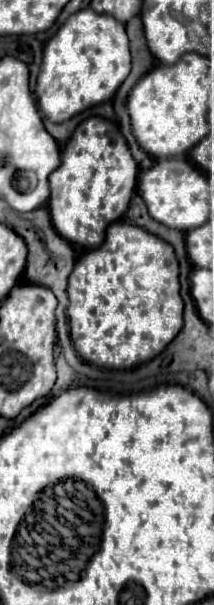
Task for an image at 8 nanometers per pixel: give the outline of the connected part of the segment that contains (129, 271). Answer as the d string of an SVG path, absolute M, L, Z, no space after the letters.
M116 222L106 230L106 240L100 248L94 248L90 252L86 252L86 256L82 256L76 266L74 272L70 274L68 280L68 298L70 298L70 306L68 306L68 324L70 324L70 338L74 344L76 354L86 362L86 364L94 364L100 368L110 368L110 370L126 370L126 368L134 368L138 364L144 364L152 358L156 358L174 338L176 334L182 330L184 326L184 302L180 296L180 282L178 282L178 260L174 254L174 248L170 248L170 244L166 244L164 240L158 240L156 236L150 236L148 232L142 232L142 228L134 228L134 224L124 224L124 222Z

